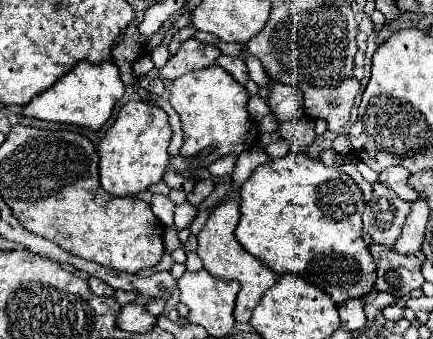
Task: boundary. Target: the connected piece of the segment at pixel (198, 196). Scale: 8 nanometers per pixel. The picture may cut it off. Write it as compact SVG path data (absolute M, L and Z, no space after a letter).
M212 179L198 181L198 183L194 185L194 191L188 195L188 201L190 201L192 205L200 205L212 191L214 191L214 181L212 181Z

